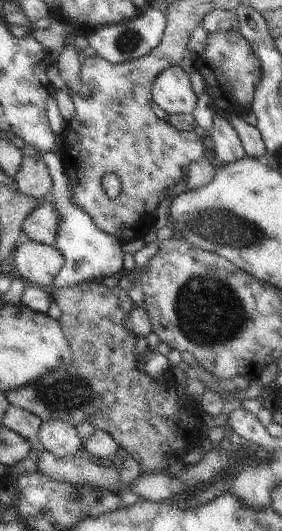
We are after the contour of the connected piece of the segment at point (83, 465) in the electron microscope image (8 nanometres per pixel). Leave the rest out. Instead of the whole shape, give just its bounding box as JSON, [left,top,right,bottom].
[36,449,120,493]

